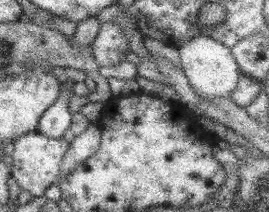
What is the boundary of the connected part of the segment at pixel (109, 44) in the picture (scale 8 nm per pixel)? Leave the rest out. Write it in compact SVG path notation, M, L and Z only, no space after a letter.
M118 22L101 23L98 36L91 45L91 54L98 61L100 67L116 65L125 60L125 52L129 43L124 36L118 36Z

